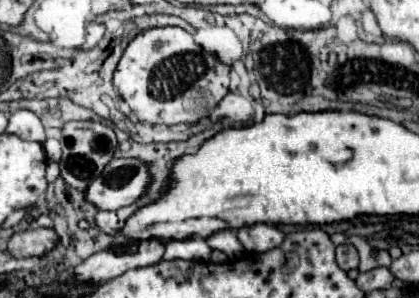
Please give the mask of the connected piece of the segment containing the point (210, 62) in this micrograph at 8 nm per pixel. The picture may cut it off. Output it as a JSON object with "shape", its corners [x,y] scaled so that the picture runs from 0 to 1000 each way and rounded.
{"shape":[[[356,94],[322,121],[294,174],[270,282],[332,409],[432,416],[494,396],[547,315],[551,221],[489,174],[437,94]]]}

